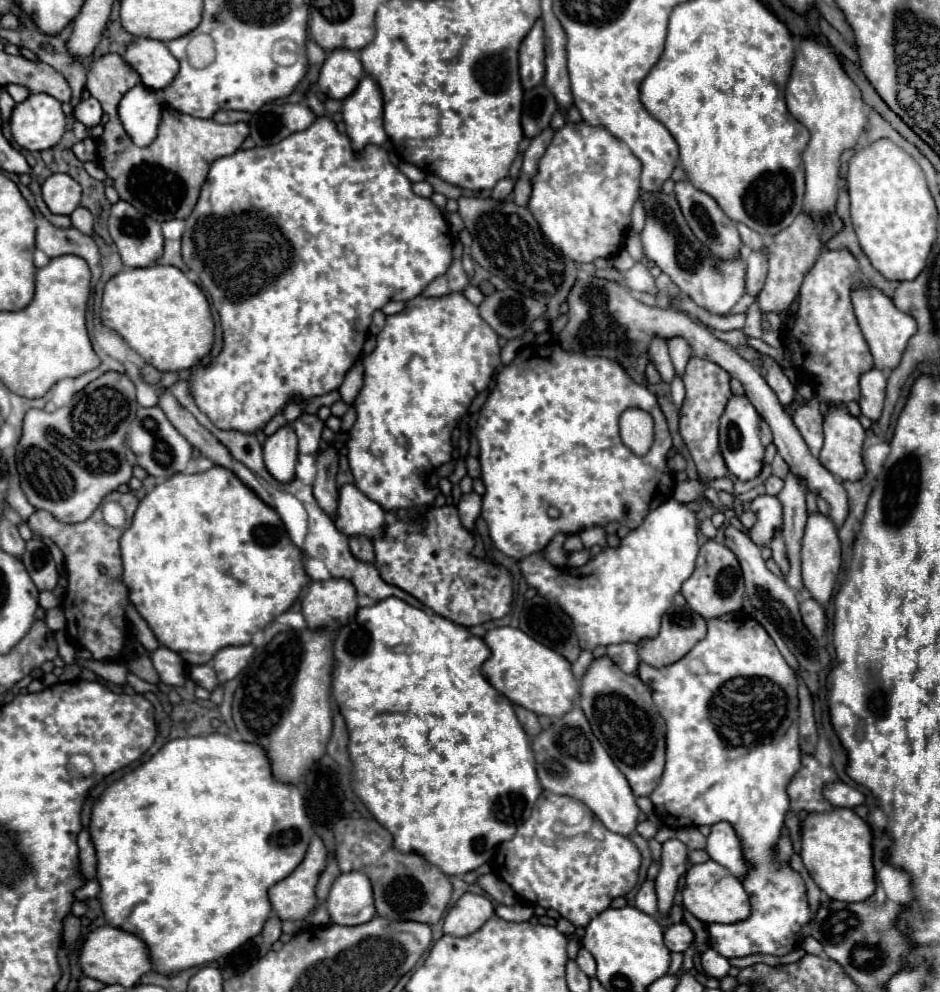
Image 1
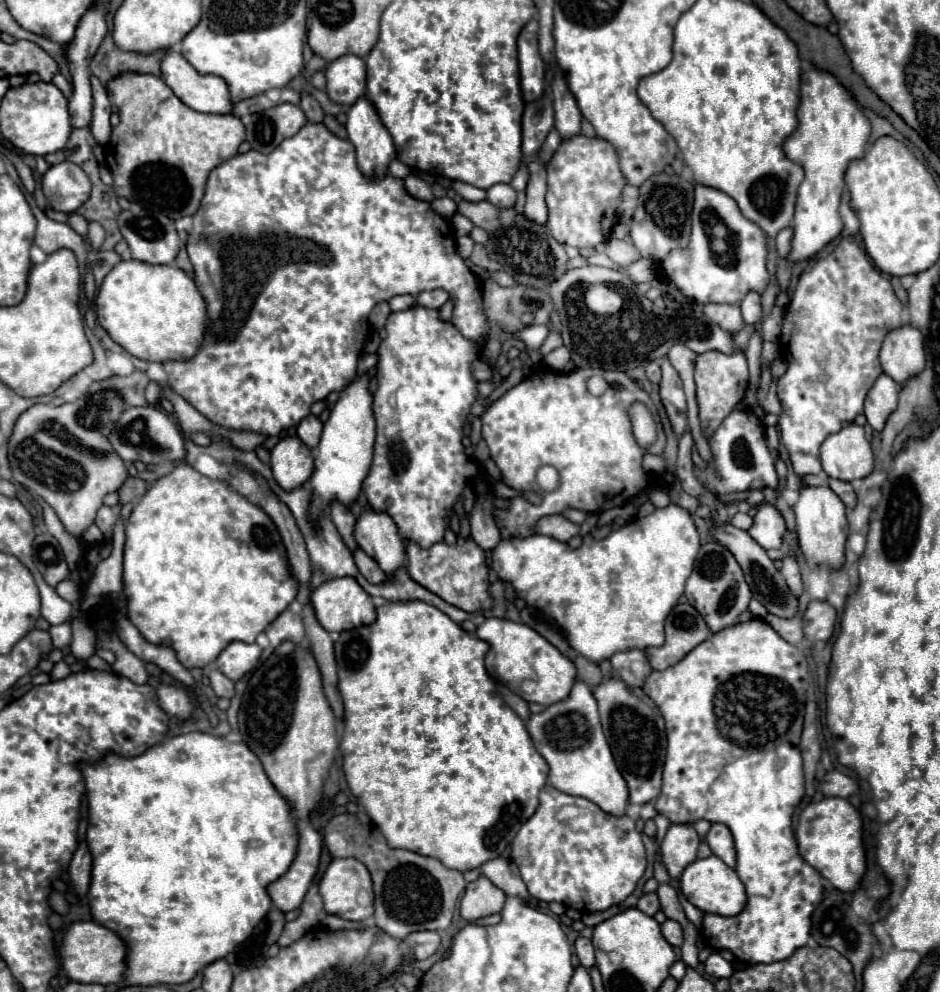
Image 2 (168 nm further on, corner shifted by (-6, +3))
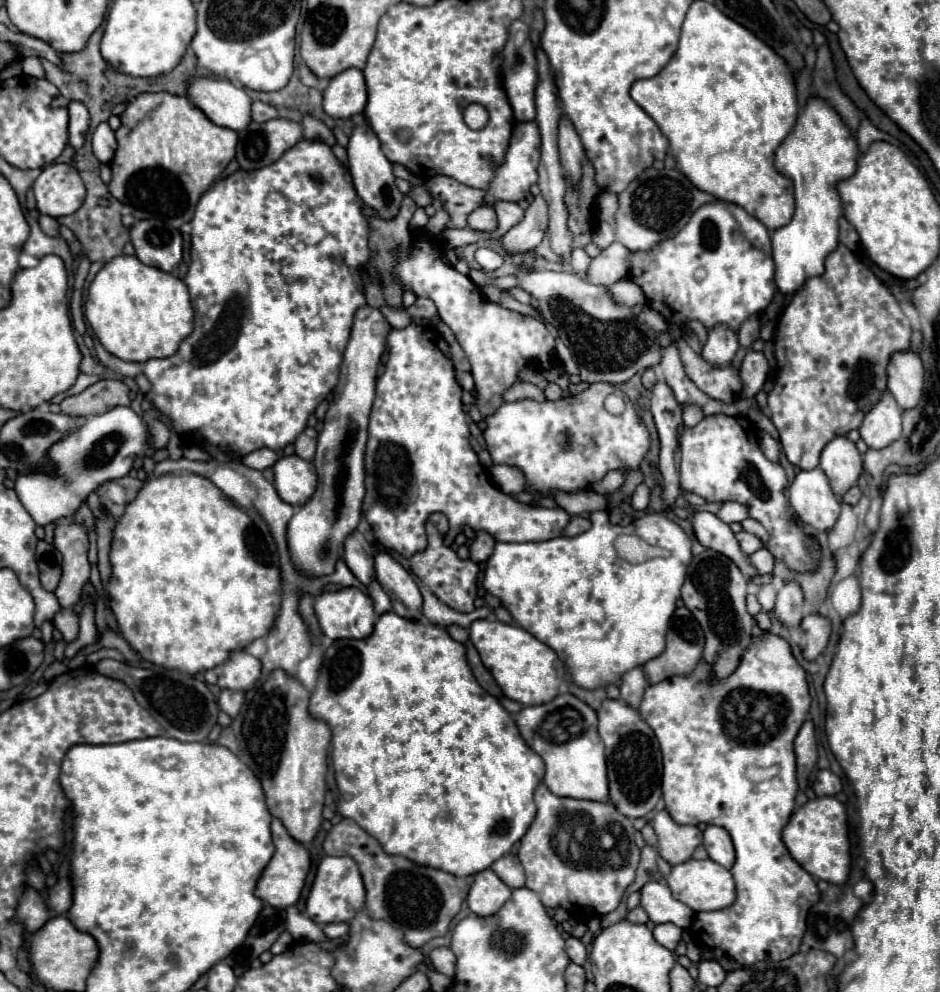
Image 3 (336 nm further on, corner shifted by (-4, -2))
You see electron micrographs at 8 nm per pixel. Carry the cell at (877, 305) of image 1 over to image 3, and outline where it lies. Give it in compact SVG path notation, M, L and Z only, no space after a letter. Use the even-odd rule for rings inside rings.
M898 352L888 364L888 392L902 410L914 408L922 400L924 366L916 352Z

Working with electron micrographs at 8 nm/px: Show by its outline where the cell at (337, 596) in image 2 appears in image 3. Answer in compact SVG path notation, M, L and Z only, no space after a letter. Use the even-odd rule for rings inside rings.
M358 588L324 592L314 602L322 632L332 638L366 638L374 628L374 602Z

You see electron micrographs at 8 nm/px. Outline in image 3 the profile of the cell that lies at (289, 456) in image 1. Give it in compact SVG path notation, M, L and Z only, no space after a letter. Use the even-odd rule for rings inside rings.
M282 456L274 464L274 486L282 500L292 506L302 506L316 488L316 468L312 462L294 456Z

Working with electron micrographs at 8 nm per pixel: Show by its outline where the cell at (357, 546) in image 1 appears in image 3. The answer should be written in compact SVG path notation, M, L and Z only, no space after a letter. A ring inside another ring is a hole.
M376 580L368 586L368 594L370 594L370 598L374 600L374 610L376 610L378 616L380 616L380 614L386 614L386 612L392 610L390 598L386 596L386 592L382 590L382 586L380 586Z

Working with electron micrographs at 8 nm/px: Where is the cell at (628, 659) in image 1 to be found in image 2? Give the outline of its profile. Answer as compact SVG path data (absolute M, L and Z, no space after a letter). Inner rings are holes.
M640 649L620 651L620 653L612 655L610 661L612 661L614 673L632 687L642 687L644 679L652 673L650 663L648 663L644 651L640 651Z

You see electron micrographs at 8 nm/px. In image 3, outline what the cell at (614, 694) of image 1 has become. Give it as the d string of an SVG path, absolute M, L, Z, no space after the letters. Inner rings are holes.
M604 700L598 710L598 734L606 746L608 798L628 818L648 816L662 800L662 754L652 728L622 700Z

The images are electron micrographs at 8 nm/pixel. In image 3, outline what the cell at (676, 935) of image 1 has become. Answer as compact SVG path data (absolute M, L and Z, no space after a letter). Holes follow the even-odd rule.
M658 924L654 928L654 940L672 952L676 950L676 946L680 942L680 934L682 934L682 930L674 924Z

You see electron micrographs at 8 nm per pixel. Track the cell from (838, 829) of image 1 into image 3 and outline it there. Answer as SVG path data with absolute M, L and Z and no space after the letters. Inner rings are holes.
M822 796L808 800L800 808L794 810L788 824L782 830L782 842L788 848L790 856L814 878L844 884L850 872L850 844L848 844L848 828L846 828L846 810L844 806L832 798Z

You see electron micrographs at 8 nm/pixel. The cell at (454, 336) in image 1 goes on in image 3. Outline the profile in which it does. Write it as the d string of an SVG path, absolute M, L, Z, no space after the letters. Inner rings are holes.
M410 324L404 330L392 330L388 334L388 348L386 370L376 382L376 400L370 412L368 446L364 456L366 496L362 502L362 512L372 526L378 544L398 552L404 558L422 552L426 548L424 524L432 512L442 512L450 522L446 536L448 546L464 526L486 530L498 542L538 542L560 536L570 520L568 512L562 508L544 508L514 500L492 484L486 468L480 464L468 440L470 430L462 408L462 388L456 382L448 344L436 332Z

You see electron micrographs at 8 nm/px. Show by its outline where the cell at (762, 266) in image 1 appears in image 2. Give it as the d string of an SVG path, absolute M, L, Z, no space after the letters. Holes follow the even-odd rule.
M750 291L750 293L748 293L744 299L742 299L740 307L742 307L742 317L744 317L744 323L750 323L750 325L754 325L754 323L760 323L760 319L762 319L760 293L756 293L756 291Z

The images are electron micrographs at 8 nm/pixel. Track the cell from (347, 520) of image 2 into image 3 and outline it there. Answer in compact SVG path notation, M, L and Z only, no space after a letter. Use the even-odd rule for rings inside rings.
M356 530L354 534L348 536L344 544L344 562L352 570L352 574L362 582L370 584L374 576L374 546L362 538L362 534Z

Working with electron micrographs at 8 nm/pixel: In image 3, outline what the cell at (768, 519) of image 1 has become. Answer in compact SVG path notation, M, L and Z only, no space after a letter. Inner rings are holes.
M738 532L736 540L738 540L738 544L740 544L740 548L742 548L742 552L746 556L750 556L752 552L756 552L756 550L760 550L764 546L754 534L748 534L748 532Z

